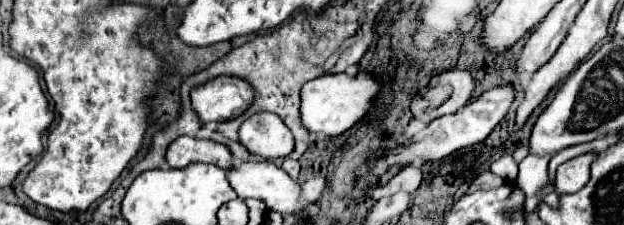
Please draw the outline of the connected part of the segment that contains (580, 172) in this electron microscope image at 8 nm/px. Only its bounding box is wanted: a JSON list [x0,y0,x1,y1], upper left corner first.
[553,154,597,196]

